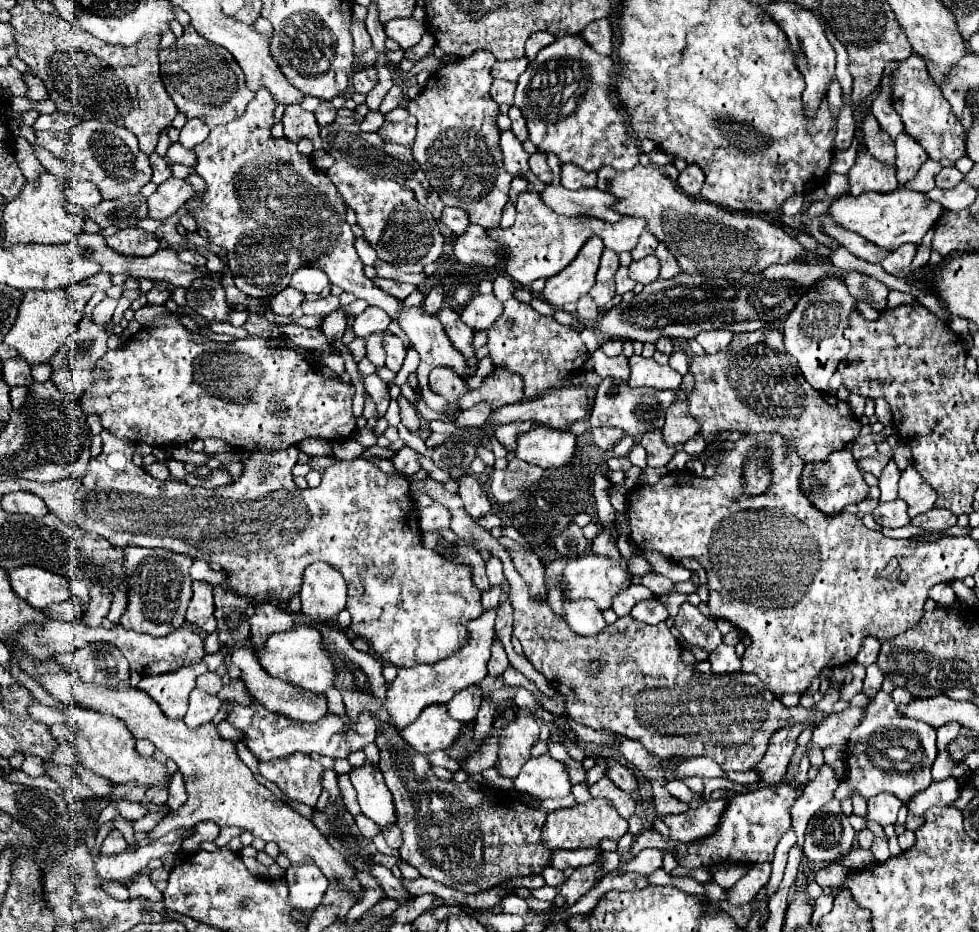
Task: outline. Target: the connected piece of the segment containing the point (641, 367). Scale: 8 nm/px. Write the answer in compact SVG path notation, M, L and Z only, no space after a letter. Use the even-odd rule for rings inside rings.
M632 355L628 359L630 365L630 387L654 387L654 389L678 389L682 383L682 375L674 371L670 365L660 365L654 359L646 359L642 355Z

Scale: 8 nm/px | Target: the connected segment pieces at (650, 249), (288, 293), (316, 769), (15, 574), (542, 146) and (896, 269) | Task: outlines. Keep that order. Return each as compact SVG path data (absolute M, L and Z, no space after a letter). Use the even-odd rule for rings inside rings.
M644 231L642 237L640 237L640 241L638 241L638 245L632 249L632 259L642 259L642 257L654 253L656 247L658 247L658 239L652 233Z
M286 287L282 289L278 295L274 295L272 299L272 311L278 313L278 315L292 315L294 309L304 301L304 293L292 289L292 287Z
M292 753L280 759L272 759L268 763L260 763L260 775L268 781L274 781L292 801L306 803L310 807L316 805L322 787L320 773L322 765L312 761L306 753Z
M16 567L8 571L8 577L14 593L36 609L46 609L50 603L68 601L72 595L66 577L54 575L42 567Z
M580 35L560 37L544 47L520 75L514 97L514 105L526 119L528 139L538 151L552 151L560 163L572 163L584 171L598 171L604 165L634 169L640 163L640 149L630 137L622 109L612 101L614 75L612 57L596 53ZM568 71L576 75L572 83Z
M902 245L896 251L892 251L884 261L882 267L886 273L894 277L906 277L910 273L910 263L916 253L916 245Z

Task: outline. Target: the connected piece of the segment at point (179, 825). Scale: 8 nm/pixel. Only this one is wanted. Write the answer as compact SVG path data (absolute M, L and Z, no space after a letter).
M62 671L56 675L44 675L42 685L58 701L92 707L96 711L120 717L136 739L150 739L158 751L176 761L178 769L186 779L188 801L178 811L168 813L152 831L148 831L150 841L160 839L170 831L190 829L192 825L210 819L220 827L234 825L250 831L252 835L264 841L276 841L280 851L286 853L292 863L298 863L304 857L312 857L328 879L342 879L344 889L362 893L360 883L354 879L354 867L346 863L346 859L328 843L328 839L316 829L316 825L312 825L310 819L296 813L288 803L282 803L270 789L256 781L254 773L238 757L236 743L222 739L214 723L206 723L200 729L188 729L184 725L184 719L172 721L164 717L152 697L124 683L118 685L118 689L94 687L90 683L80 681L78 673Z

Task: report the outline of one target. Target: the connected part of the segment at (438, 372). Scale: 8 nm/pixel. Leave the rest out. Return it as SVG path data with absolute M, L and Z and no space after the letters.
M436 367L430 371L430 389L440 393L448 403L450 403L450 415L458 413L456 407L456 399L466 393L466 381L462 381L462 377L458 373L452 373L452 369L444 369L444 367Z

